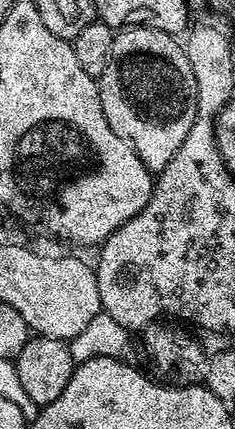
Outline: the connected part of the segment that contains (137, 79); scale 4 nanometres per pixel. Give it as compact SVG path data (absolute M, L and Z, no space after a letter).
M148 26L118 31L97 89L111 130L133 147L149 169L165 168L175 158L175 150L183 146L197 113L195 74L191 74L191 62L187 62L182 41Z

